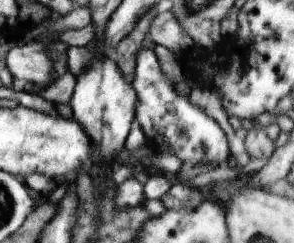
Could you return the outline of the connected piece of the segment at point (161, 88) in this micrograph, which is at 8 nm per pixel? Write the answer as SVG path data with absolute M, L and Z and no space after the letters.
M141 48L137 52L130 84L137 98L135 119L140 123L147 144L175 155L183 167L193 166L198 162L219 164L224 160L232 165L228 143L221 128L213 118L205 115L203 108L190 104L187 95L181 95L174 84L166 81L153 51Z

